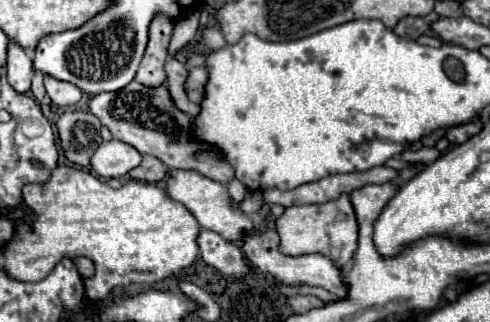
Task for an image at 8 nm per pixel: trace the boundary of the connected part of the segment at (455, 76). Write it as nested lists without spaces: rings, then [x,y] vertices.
[[[449,57],[449,59],[445,61],[445,65],[449,67],[449,75],[451,75],[453,81],[463,81],[463,79],[465,79],[465,71],[463,71],[463,67],[461,67],[461,63],[459,63],[457,59]]]

